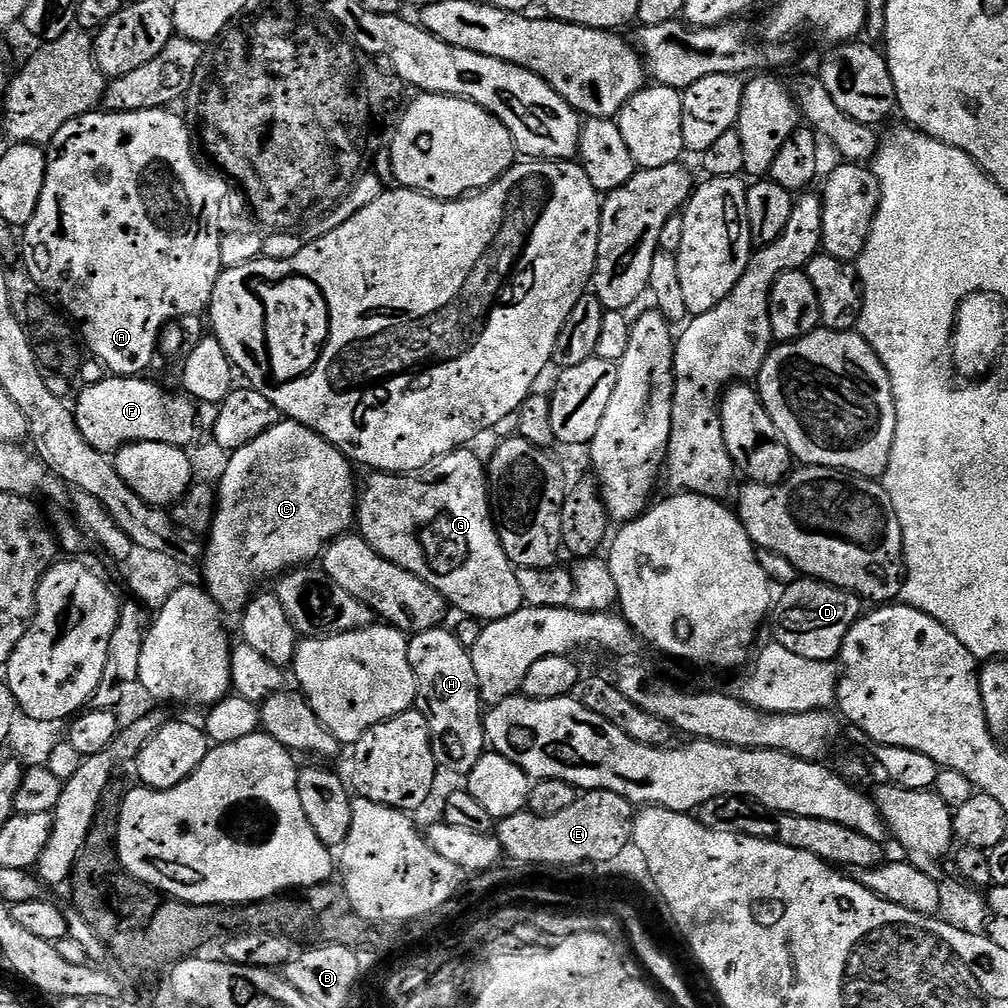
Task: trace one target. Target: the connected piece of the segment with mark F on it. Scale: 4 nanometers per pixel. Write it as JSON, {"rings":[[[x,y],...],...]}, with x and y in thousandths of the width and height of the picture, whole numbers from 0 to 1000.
{"rings":[[[108,371],[101,379],[96,381],[89,381],[80,384],[78,387],[79,394],[76,395],[75,401],[73,400],[73,408],[75,411],[75,418],[77,419],[77,427],[81,427],[81,435],[85,435],[85,438],[89,438],[89,442],[93,442],[93,446],[104,450],[114,450],[119,445],[126,442],[126,440],[140,440],[141,438],[161,438],[162,440],[168,440],[174,444],[181,444],[184,446],[189,445],[189,440],[194,437],[194,405],[196,406],[195,398],[191,397],[189,393],[186,391],[180,391],[175,389],[163,389],[163,385],[159,381],[154,381],[151,377],[143,377],[142,372],[138,373],[112,373]]]}

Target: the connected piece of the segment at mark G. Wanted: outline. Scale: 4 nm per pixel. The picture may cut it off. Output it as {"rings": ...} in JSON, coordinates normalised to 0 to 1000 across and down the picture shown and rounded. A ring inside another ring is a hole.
{"rings":[[[464,442],[451,444],[412,470],[369,468],[355,488],[355,528],[377,552],[431,581],[456,609],[483,617],[506,613],[506,609],[521,602],[521,597],[516,568],[502,550],[492,523],[481,457],[476,457],[468,446]]]}

